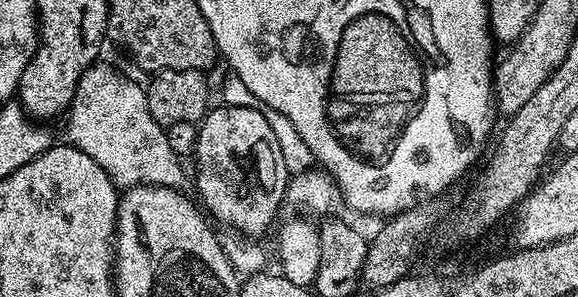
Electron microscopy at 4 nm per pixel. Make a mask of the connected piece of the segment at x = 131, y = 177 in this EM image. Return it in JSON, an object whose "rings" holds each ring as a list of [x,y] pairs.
{"rings":[[[93,64],[79,78],[73,103],[69,105],[68,143],[95,158],[112,178],[118,189],[135,188],[139,184],[158,184],[164,188],[180,189],[185,180],[182,157],[171,150],[165,128],[151,118],[146,89],[109,64]]]}

